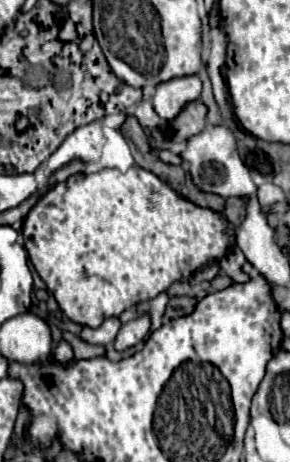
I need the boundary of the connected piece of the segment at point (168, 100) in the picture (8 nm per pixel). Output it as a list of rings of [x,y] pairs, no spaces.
[[[198,76],[174,78],[166,84],[160,84],[152,98],[154,110],[158,112],[160,118],[174,120],[188,102],[200,96],[200,90],[202,90],[202,82]]]

